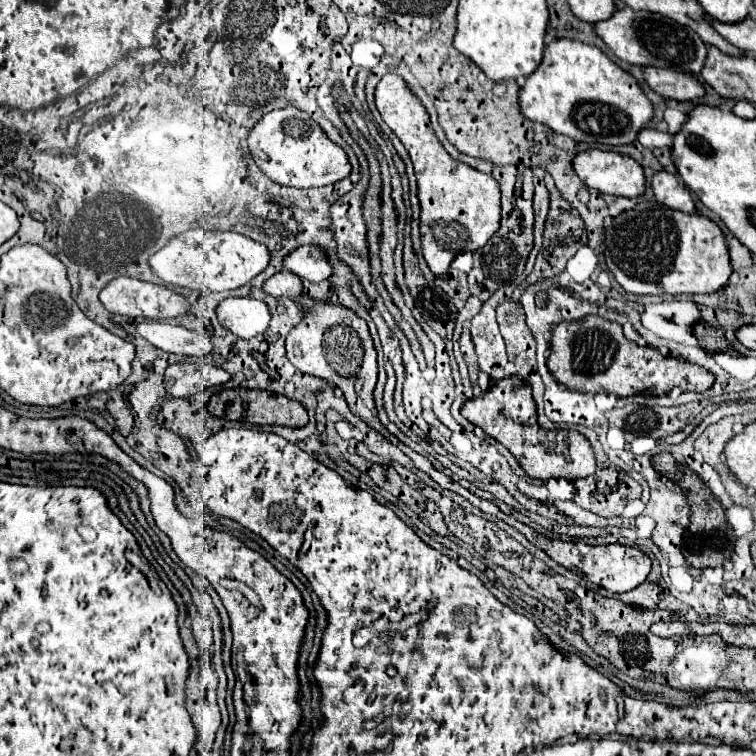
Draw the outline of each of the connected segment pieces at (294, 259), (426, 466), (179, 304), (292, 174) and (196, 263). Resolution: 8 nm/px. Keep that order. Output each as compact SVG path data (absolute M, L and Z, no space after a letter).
M304 245L288 253L288 257L284 257L284 267L296 273L300 279L312 283L320 283L334 273L326 251L322 247L312 247L312 245Z
M300 293L302 301L300 307L306 311L304 319L286 335L286 357L290 359L292 365L296 365L300 371L308 373L308 375L316 375L320 379L326 379L328 383L340 387L344 391L344 397L348 401L348 407L354 415L358 415L368 427L376 429L378 433L382 433L390 443L398 445L412 461L414 465L428 473L438 485L452 489L456 493L460 493L462 497L468 497L474 501L476 507L480 507L482 511L488 511L490 503L482 501L478 497L474 497L468 489L464 489L462 485L454 485L444 473L440 473L438 469L434 469L434 465L420 453L412 451L410 447L406 447L398 437L394 437L378 419L376 407L374 407L374 385L378 379L378 361L376 361L376 349L368 331L368 325L362 317L358 317L354 311L350 311L344 305L338 303L328 303L328 301L316 301L312 299L308 293Z
M118 277L110 281L102 291L100 291L100 301L110 313L118 315L128 315L128 317L146 317L146 319L170 319L170 317L180 317L188 313L190 303L184 295L156 283L132 279L132 277Z
M284 107L266 113L254 125L248 145L256 165L280 185L322 187L346 179L352 171L346 151L332 143L306 111L296 107Z
M190 229L182 235L176 235L150 257L152 271L166 283L186 289L206 287L210 291L238 289L240 285L254 279L270 263L270 251L264 243L258 243L236 231L204 231Z

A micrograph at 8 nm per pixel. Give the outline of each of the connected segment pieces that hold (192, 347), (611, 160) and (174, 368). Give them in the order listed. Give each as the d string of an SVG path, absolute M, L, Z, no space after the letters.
M150 321L150 323L140 323L138 333L146 341L150 341L154 347L158 347L166 353L202 357L212 351L212 343L210 343L208 335L202 335L198 331L190 331L180 325Z
M588 149L574 157L578 177L592 189L616 197L638 197L646 191L642 165L628 155Z
M176 363L166 369L164 387L172 397L192 397L206 387L224 385L228 371L204 363Z

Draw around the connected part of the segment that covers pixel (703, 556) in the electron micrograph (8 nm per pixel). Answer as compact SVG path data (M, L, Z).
M702 479L696 481L696 485L692 487L690 495L694 499L690 499L690 527L684 535L684 545L682 545L682 553L686 557L686 561L696 567L696 569L706 569L706 567L720 567L726 559L730 559L732 555L732 545L734 545L734 535L732 529L726 521L726 513L722 503L708 491L708 487L704 487Z

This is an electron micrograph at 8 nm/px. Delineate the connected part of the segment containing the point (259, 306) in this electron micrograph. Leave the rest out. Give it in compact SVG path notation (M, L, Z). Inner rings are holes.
M228 297L216 309L218 321L242 339L252 339L266 331L270 309L264 301L252 297Z

